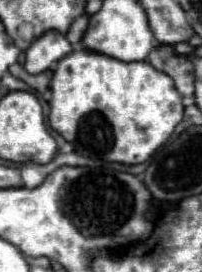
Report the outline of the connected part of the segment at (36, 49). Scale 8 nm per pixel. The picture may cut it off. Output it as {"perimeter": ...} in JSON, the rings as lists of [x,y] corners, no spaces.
{"perimeter":[[[47,31],[39,39],[33,41],[33,45],[25,51],[25,69],[29,73],[43,73],[51,69],[59,59],[69,55],[73,51],[71,43],[65,39],[63,33],[59,31]]]}

